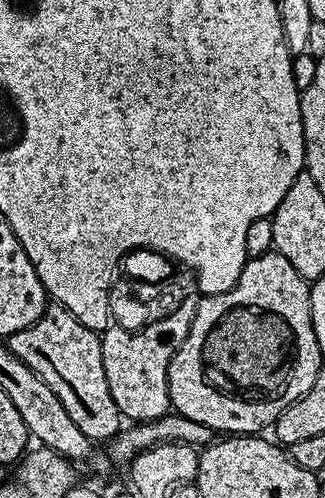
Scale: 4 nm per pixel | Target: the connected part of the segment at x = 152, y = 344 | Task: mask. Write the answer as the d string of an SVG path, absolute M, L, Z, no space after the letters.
M194 298L183 299L164 319L156 318L139 331L126 331L111 325L102 332L105 381L109 381L109 393L113 393L113 401L124 420L148 423L172 410L167 374L172 357L177 353L177 349L181 349L185 337L189 337L189 325L195 316L195 305L196 300Z

